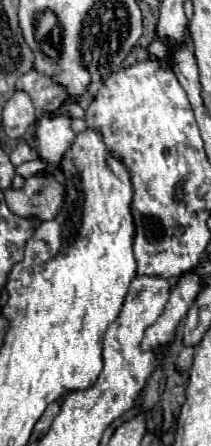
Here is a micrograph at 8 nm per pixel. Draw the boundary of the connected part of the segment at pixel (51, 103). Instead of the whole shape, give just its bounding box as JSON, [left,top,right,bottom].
[16,70,66,112]

